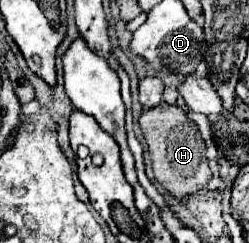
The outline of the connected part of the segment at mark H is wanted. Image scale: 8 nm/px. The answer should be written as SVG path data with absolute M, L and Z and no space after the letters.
M160 102L158 106L144 110L140 116L140 126L150 150L152 168L156 174L156 180L174 196L174 198L186 198L204 188L212 174L206 160L206 144L200 136L198 126L188 118L188 112L182 110L176 104Z

